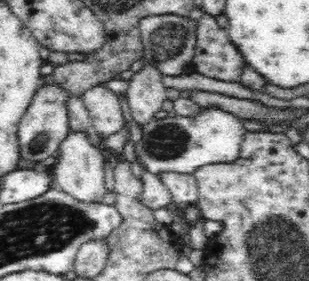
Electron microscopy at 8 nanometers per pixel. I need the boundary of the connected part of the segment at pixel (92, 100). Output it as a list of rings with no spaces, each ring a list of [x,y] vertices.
[[[94,86],[81,94],[94,128],[100,135],[114,135],[125,125],[124,114],[120,107],[120,98],[110,88]]]

